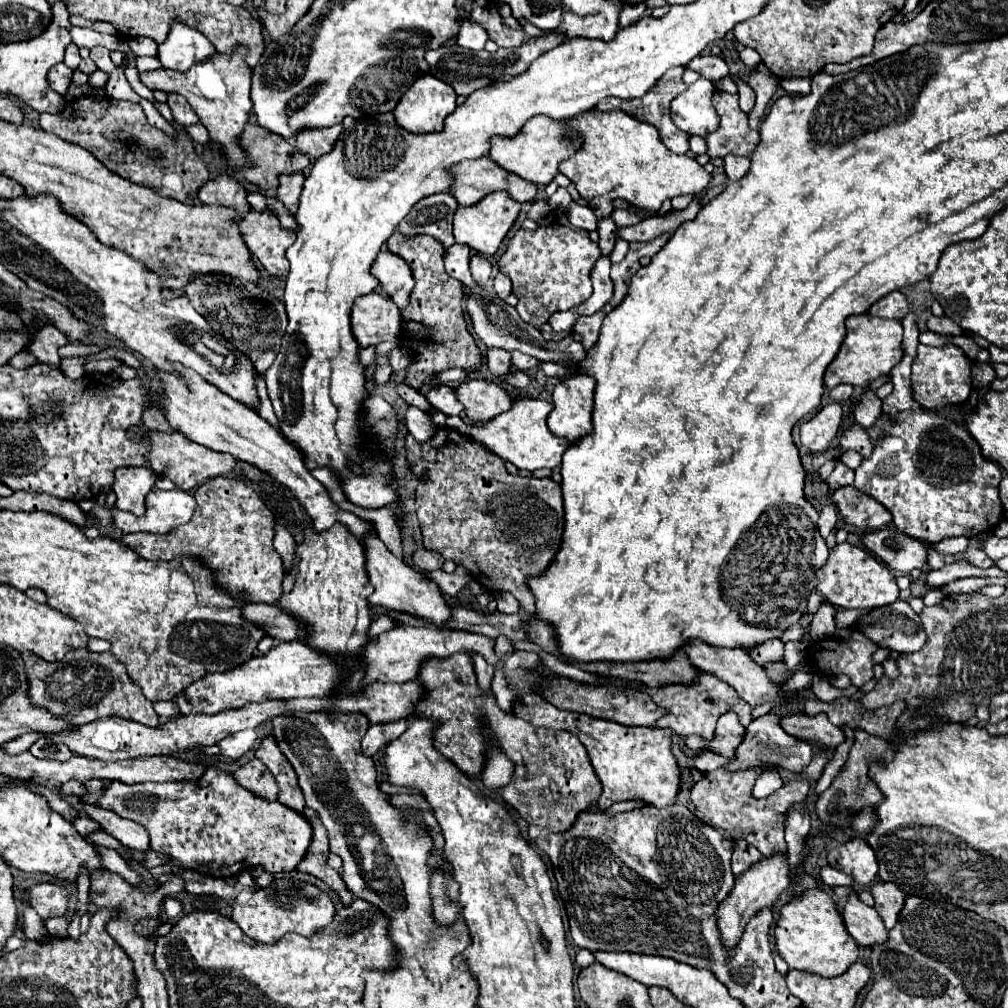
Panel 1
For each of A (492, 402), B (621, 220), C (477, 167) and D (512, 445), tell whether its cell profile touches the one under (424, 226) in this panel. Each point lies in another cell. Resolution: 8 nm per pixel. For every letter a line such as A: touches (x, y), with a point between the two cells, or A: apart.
A: apart
B: apart
C: touches (455, 197)
D: apart

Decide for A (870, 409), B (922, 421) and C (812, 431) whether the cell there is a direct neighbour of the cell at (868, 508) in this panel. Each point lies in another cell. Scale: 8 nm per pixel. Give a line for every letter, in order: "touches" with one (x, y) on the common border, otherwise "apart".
A: apart
B: touches (876, 500)
C: apart

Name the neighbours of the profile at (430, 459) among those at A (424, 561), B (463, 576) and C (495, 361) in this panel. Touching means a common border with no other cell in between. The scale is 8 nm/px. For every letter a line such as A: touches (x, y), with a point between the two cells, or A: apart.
A: touches (436, 552)
B: touches (466, 568)
C: apart

